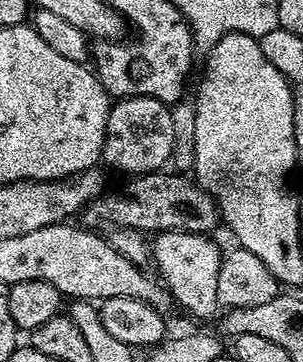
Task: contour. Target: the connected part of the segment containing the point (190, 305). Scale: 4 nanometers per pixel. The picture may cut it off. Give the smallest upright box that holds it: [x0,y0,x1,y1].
[152,230,221,318]

